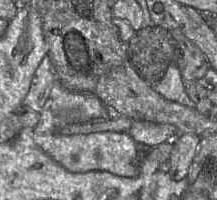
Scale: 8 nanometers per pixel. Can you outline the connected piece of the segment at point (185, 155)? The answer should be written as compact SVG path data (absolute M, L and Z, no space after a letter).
M182 133L175 139L168 159L171 166L169 174L174 180L187 177L199 142L200 137L192 133Z

